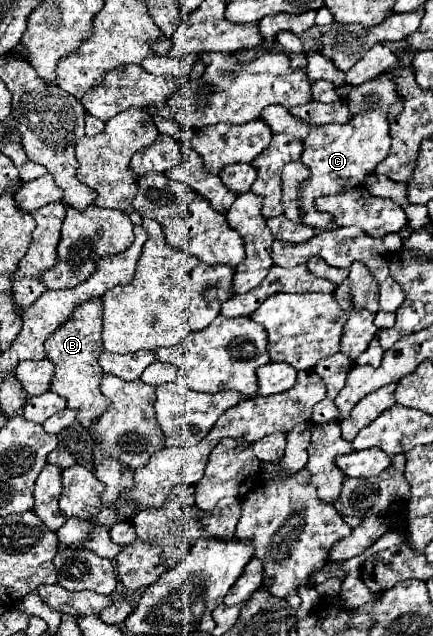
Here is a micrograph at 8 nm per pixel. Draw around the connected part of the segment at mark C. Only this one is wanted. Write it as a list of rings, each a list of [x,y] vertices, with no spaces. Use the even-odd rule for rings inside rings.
[[[379,75],[379,79],[371,79],[371,83],[361,83],[353,87],[347,95],[347,105],[353,115],[345,125],[311,125],[295,119],[285,107],[271,105],[263,109],[261,119],[269,125],[273,133],[295,135],[303,143],[301,163],[309,169],[309,179],[299,185],[299,209],[301,209],[301,223],[323,231],[333,225],[331,215],[317,211],[315,199],[323,195],[337,195],[343,191],[353,191],[363,187],[371,175],[375,175],[375,167],[383,163],[387,151],[391,149],[391,135],[389,135],[389,119],[395,111],[403,109],[403,99],[395,91],[395,81],[391,75]],[[317,147],[317,153],[313,153]]]

